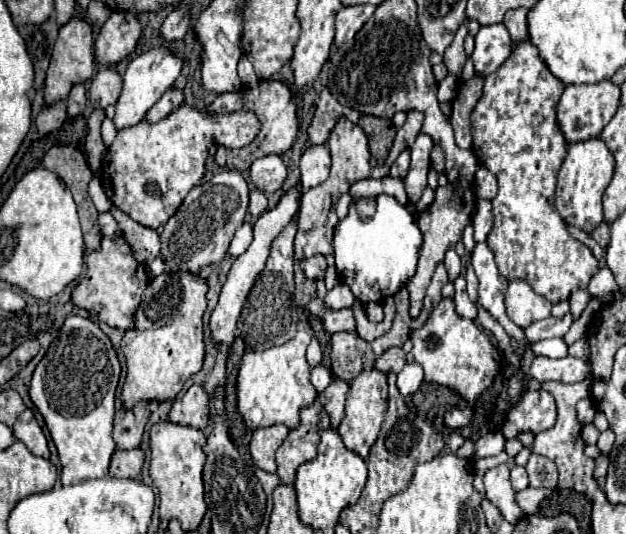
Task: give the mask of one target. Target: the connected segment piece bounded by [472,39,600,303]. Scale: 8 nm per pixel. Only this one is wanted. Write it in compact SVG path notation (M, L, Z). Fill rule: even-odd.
M524 39L514 45L512 55L490 75L484 83L484 95L472 111L472 139L474 139L474 155L480 165L490 169L498 177L498 193L490 201L494 225L488 233L488 247L496 257L498 271L508 279L522 279L530 283L534 293L546 297L550 303L566 301L576 289L584 289L588 281L598 273L600 263L592 255L592 251L574 241L564 227L564 219L554 207L554 189L556 175L566 157L566 139L556 123L556 103L564 91L564 83L560 83L540 59L538 49Z

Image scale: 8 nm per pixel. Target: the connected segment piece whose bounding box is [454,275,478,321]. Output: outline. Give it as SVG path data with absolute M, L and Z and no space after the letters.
M462 275L454 281L454 287L456 287L456 295L454 295L456 313L458 313L460 317L464 317L464 319L476 321L476 317L478 317L478 307L470 301L470 297L468 297L468 293L466 293L466 281L464 281Z

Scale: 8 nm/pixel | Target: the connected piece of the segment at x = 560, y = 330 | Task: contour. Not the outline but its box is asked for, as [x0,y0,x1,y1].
[524,315,572,341]

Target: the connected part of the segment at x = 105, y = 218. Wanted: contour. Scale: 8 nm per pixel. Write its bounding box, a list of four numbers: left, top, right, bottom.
[98,213,118,237]

